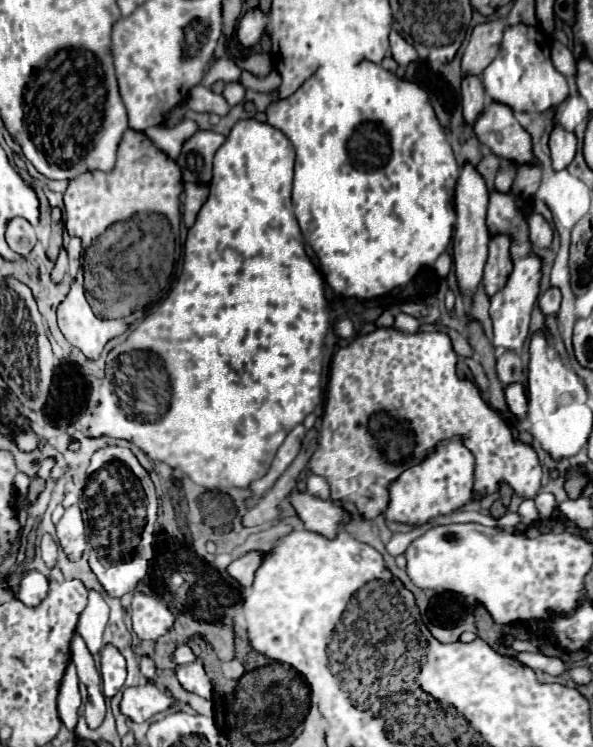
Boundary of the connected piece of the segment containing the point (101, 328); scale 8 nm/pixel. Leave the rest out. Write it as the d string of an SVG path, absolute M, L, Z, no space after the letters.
M81 274L73 280L67 298L65 298L65 300L61 302L61 306L57 308L57 320L59 320L59 330L63 332L63 336L67 338L67 342L73 344L73 346L77 346L77 348L79 348L87 358L91 358L91 360L99 358L99 354L103 352L105 344L107 344L111 338L123 334L123 332L127 330L127 322L125 322L125 320L105 320L105 318L97 318L97 316L91 312L91 306L89 306L87 298L85 298Z

